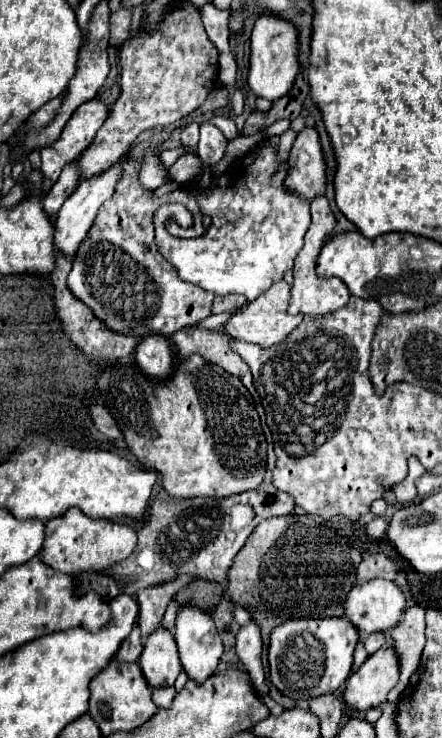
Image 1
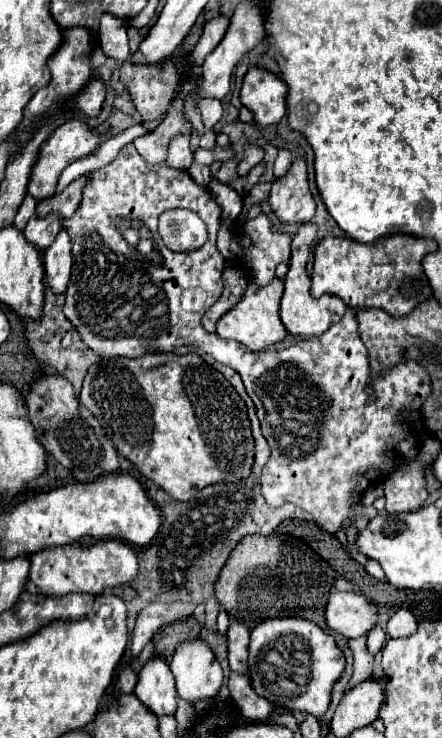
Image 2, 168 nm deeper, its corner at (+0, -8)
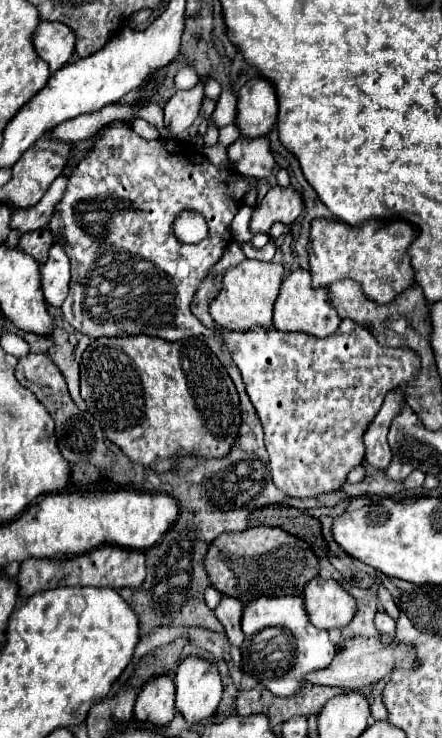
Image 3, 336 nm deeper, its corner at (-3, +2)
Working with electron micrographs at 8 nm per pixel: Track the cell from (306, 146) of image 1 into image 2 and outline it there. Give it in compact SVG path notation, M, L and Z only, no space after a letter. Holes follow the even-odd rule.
M304 160L292 164L286 176L272 182L268 202L276 218L284 224L304 224L314 216L316 204L308 188Z

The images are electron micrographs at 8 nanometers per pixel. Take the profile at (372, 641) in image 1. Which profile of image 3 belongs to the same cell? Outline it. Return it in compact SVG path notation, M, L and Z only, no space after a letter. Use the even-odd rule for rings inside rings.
M377 612L375 614L375 628L379 630L381 636L393 636L395 634L395 620L387 612Z

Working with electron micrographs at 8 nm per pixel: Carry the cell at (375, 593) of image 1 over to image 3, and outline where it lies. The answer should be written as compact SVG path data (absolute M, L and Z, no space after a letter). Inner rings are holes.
M315 578L303 592L311 624L323 630L345 628L357 614L357 600L337 582Z

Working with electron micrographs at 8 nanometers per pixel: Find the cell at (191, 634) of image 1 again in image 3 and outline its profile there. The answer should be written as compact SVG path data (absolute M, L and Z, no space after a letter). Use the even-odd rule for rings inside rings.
M187 656L179 662L175 672L177 710L189 722L201 722L213 716L221 702L221 674L211 660L201 656Z

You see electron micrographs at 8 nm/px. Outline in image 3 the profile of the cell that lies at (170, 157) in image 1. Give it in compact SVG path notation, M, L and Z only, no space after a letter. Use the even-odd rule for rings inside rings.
M241 136L227 148L231 166L243 176L269 176L273 170L273 154L269 148L269 138L245 138Z

